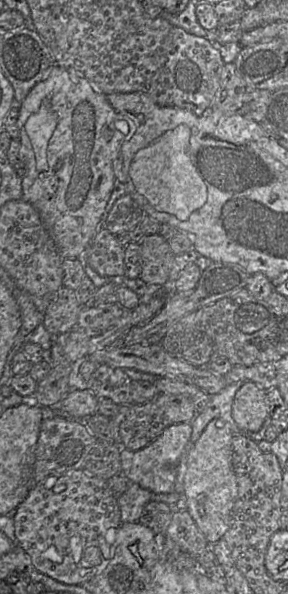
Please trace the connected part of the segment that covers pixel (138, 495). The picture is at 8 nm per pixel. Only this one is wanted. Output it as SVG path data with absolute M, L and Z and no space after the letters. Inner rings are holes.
M131 482L127 490L117 497L121 511L122 523L138 522L144 507L152 501L165 502L168 505L176 504L181 496L177 492L155 493L145 489L137 483Z

